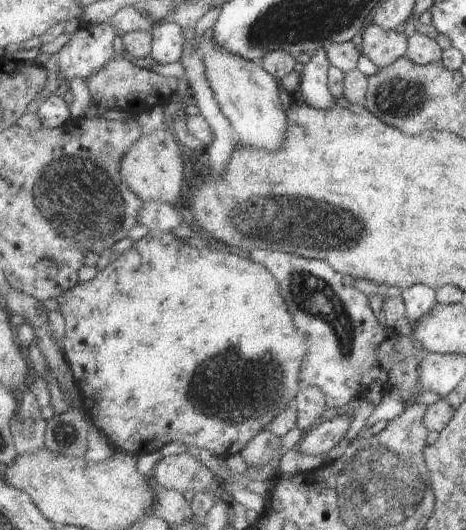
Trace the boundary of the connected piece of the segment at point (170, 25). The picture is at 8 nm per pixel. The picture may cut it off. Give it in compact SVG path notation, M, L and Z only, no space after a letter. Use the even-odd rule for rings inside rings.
M170 21L158 22L152 34L151 56L158 64L174 64L181 61L185 35L180 24Z

